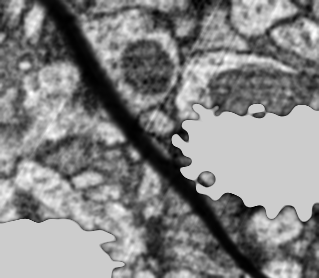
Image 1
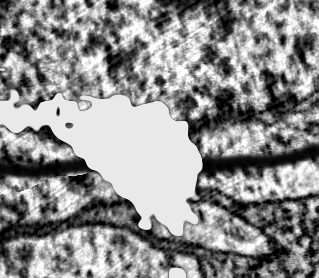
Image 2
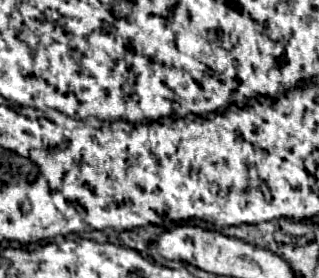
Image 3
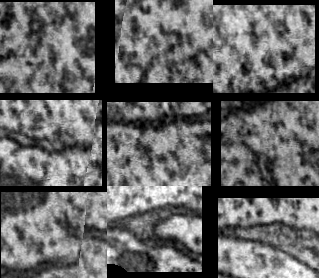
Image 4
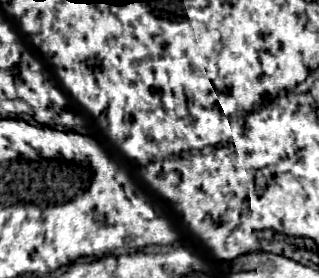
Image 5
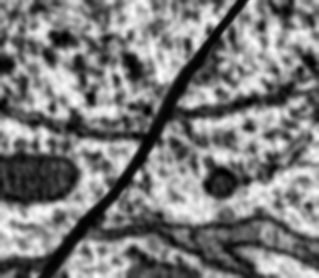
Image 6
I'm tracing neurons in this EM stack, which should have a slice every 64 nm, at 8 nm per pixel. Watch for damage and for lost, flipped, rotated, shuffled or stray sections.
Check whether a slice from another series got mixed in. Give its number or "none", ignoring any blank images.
1

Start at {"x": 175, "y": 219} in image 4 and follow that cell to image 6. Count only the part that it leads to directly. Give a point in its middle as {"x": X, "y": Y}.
{"x": 285, "y": 271}

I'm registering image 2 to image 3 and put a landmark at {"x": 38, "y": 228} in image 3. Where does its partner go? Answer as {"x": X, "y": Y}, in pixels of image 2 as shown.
{"x": 48, "y": 215}

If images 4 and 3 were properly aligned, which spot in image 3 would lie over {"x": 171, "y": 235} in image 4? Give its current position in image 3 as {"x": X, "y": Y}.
{"x": 183, "y": 252}

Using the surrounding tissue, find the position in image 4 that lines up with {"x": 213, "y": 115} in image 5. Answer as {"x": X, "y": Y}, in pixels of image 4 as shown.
{"x": 219, "y": 78}

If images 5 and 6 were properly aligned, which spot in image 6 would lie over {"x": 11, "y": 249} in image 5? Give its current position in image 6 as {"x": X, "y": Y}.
{"x": 1, "y": 232}

